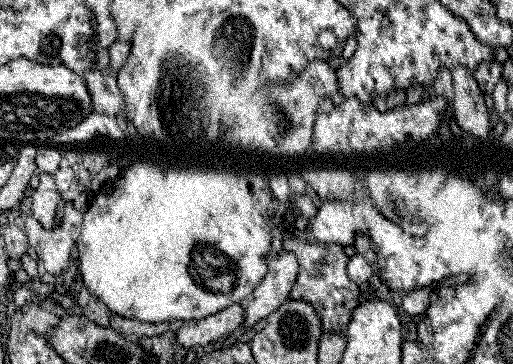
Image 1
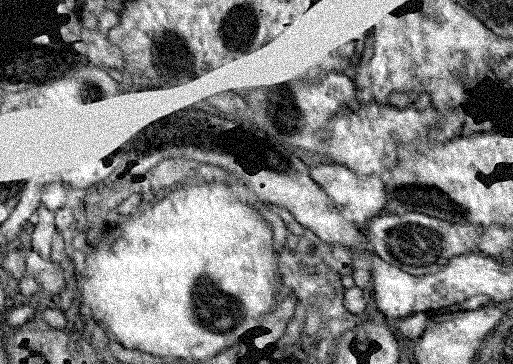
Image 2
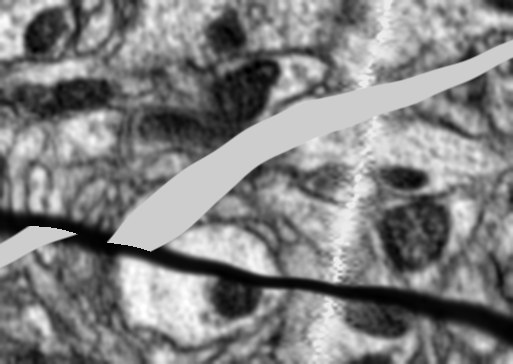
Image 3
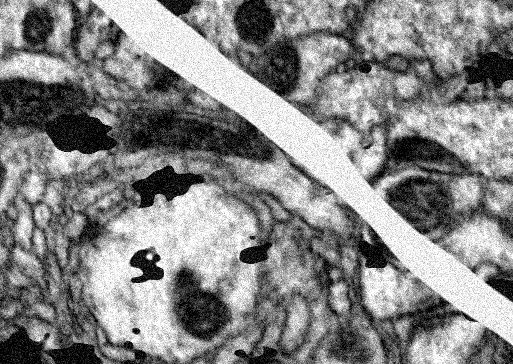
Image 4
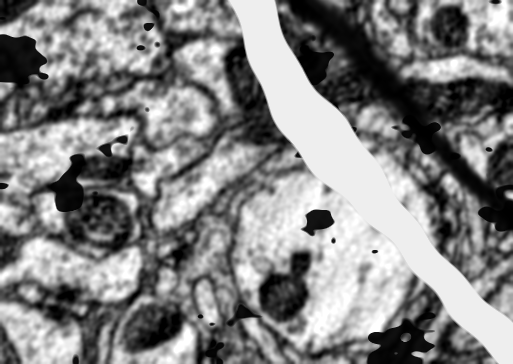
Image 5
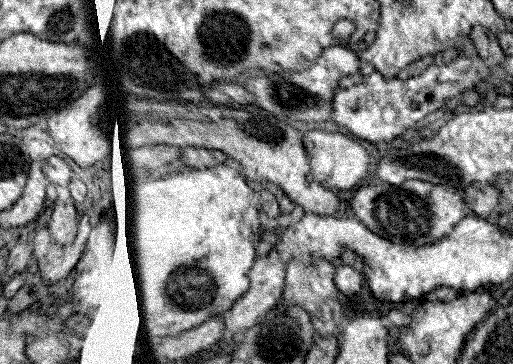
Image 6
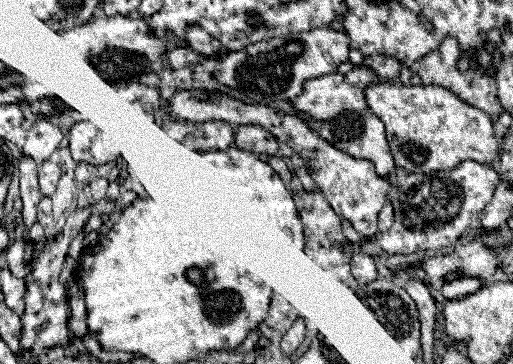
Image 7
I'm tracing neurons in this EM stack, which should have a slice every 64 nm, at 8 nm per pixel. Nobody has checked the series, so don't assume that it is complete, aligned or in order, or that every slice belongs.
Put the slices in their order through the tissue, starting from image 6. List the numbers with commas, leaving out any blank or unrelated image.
6, 1, 2, 4, 5, 3, 7

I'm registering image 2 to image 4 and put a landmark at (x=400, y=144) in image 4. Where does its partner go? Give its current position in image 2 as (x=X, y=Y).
(x=400, y=190)

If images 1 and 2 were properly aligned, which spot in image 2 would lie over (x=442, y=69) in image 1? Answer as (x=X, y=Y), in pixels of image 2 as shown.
(x=458, y=64)

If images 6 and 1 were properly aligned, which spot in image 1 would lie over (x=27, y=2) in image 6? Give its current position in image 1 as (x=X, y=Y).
(x=21, y=28)

